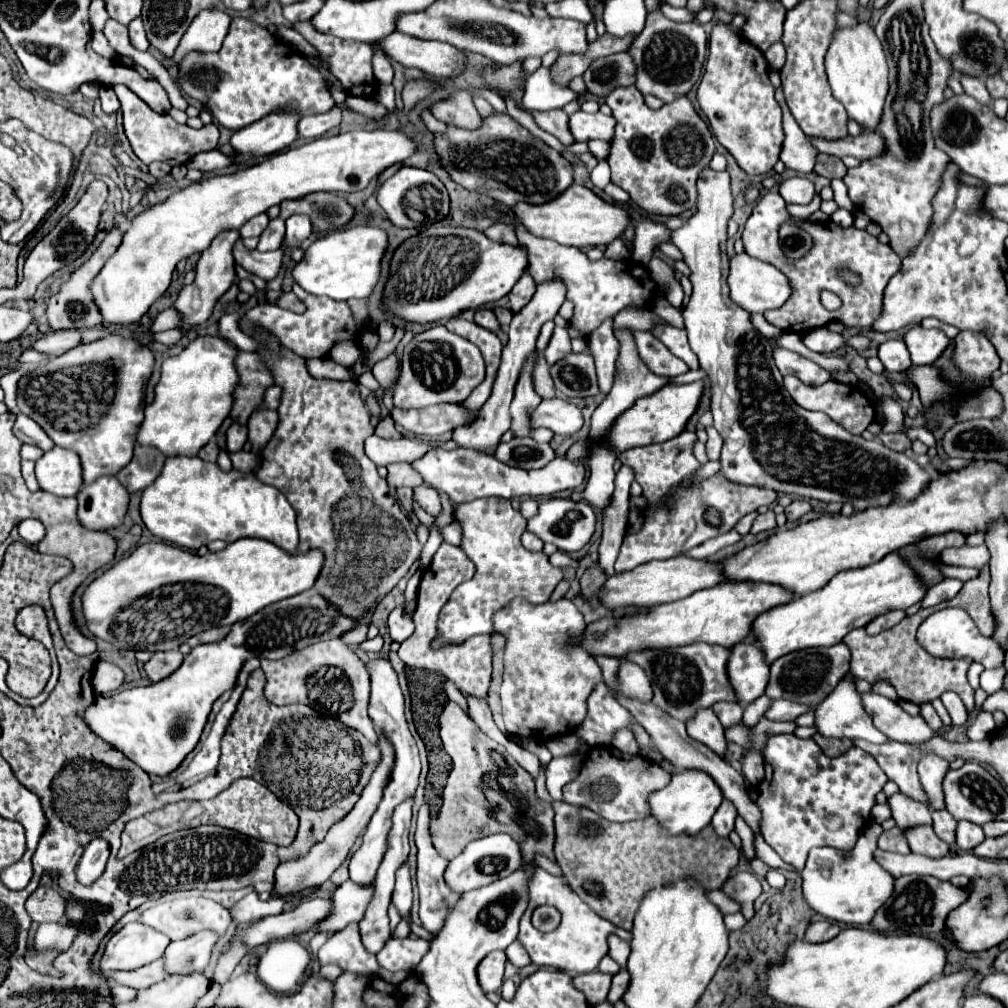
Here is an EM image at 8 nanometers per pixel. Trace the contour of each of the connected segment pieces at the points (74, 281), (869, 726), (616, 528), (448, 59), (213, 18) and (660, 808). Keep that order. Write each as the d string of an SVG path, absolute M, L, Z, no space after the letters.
M113 229L105 239L103 243L95 249L95 253L91 255L91 259L73 273L73 277L63 285L61 293L57 293L55 297L49 299L49 305L47 305L47 319L49 319L49 325L51 329L89 329L89 327L95 327L103 321L95 301L93 301L93 295L91 295L91 289L89 285L93 283L93 279L97 277L97 273L103 269L103 265L107 263L107 259L117 251L117 247L121 245L121 229Z
M847 677L843 679L835 689L833 693L829 693L829 697L823 701L823 705L819 705L815 709L815 729L817 733L821 733L823 737L835 737L835 739L865 739L865 741L871 741L871 743L887 743L889 737L885 737L875 725L873 721L867 717L863 705L861 705L861 699L859 699L859 693L855 689L855 681L853 677Z
M623 465L617 471L617 479L615 479L615 493L613 493L613 501L611 505L605 509L603 515L603 537L599 543L599 567L603 569L603 573L607 577L615 575L615 559L627 529L627 513L629 513L629 487L633 483L633 471Z
M393 31L379 43L393 61L437 77L457 77L465 67L465 55L449 43L415 39L399 31Z
M201 11L189 29L185 31L179 47L175 49L175 55L169 59L171 65L179 65L183 61L183 55L191 51L199 53L215 53L221 49L221 43L229 31L231 17L225 11Z
M687 769L677 771L665 789L655 791L649 797L653 817L673 835L675 833L689 833L689 835L699 833L705 825L711 823L711 817L719 809L721 801L723 801L721 789L717 787L713 779L705 775L705 771L687 771Z

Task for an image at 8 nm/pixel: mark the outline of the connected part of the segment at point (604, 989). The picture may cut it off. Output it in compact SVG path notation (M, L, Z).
M591 973L575 975L573 987L579 989L587 997L589 1005L597 1005L607 999L607 993L611 987L611 977L609 975L591 975Z

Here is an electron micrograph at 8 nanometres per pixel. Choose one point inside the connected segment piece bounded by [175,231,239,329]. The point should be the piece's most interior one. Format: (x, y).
(216, 269)

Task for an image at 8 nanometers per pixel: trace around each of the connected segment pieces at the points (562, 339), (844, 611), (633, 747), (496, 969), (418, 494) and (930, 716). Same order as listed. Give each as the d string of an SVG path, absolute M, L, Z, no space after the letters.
M555 327L555 333L549 341L549 347L545 349L545 359L549 365L557 363L561 357L571 353L571 337L565 327Z
M899 551L889 553L883 561L863 567L837 573L825 587L795 597L787 605L765 611L755 619L753 635L765 651L767 663L807 647L831 647L839 643L853 627L865 627L873 617L893 609L907 609L919 603L927 593L927 587L921 583L917 571L901 557Z
M621 729L621 733L617 733L617 737L613 737L611 745L621 749L623 753L631 753L631 755L639 753L639 745L637 745L637 741L629 729Z
M493 951L489 953L477 967L477 975L479 975L479 985L483 987L483 991L499 991L503 985L503 969L507 963L507 955L505 951Z
M419 485L413 489L415 493L415 499L419 501L419 505L433 517L437 517L441 513L441 501L439 501L439 495L435 489L429 489L425 485Z
M926 703L925 705L921 705L921 716L933 727L933 731L939 731L941 727L943 727L943 723L941 723L941 719L939 719L939 715L937 715L935 709L931 705L931 703Z

